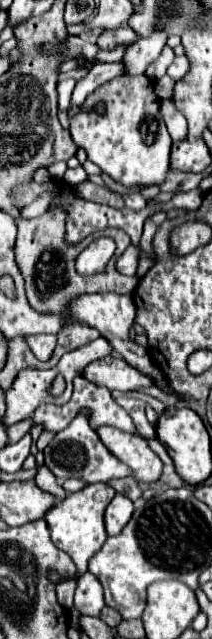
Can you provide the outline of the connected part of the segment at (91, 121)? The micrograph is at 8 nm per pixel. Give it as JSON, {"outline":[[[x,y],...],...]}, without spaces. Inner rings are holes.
{"outline":[[[145,75],[117,77],[115,81],[101,85],[91,97],[87,97],[83,109],[87,109],[87,105],[95,105],[95,101],[105,101],[105,115],[79,113],[79,117],[71,119],[69,133],[77,147],[83,147],[89,161],[99,165],[103,173],[107,173],[123,187],[143,189],[161,185],[171,169],[171,137],[167,133],[165,121],[159,115],[159,99],[153,91],[153,81]]]}

